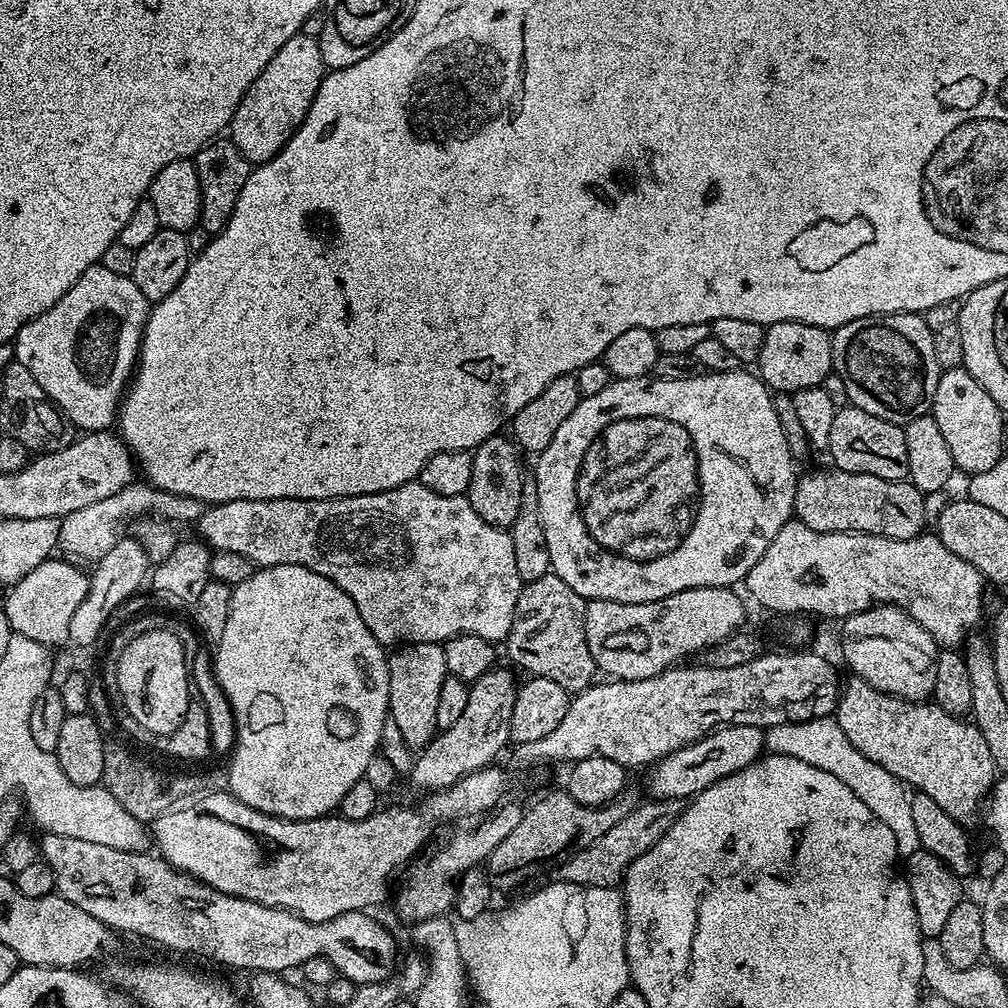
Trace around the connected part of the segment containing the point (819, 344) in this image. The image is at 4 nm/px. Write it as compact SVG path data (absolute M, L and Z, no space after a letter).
M774 322L765 327L758 375L773 393L791 394L798 390L821 387L833 370L829 329L802 322Z

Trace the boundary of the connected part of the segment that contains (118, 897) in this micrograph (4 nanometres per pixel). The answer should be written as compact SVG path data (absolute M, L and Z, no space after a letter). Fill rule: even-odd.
M44 832L41 837L38 840L40 855L50 870L54 870L59 896L66 898L66 902L74 902L74 906L86 910L86 914L98 918L117 934L129 932L132 936L153 940L172 952L193 952L228 968L248 968L249 973L284 974L287 968L299 969L308 959L319 956L328 959L339 975L350 978L350 982L358 986L377 984L397 971L396 940L367 911L347 912L330 922L311 924L281 908L262 906L246 898L222 894L208 884L195 880L187 872L180 872L159 854L148 856L147 851L123 852L114 850L114 846L85 842L82 838L66 838L66 834L53 832Z

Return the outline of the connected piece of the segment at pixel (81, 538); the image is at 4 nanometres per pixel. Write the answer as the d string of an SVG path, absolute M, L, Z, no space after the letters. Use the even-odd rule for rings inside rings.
M133 482L118 490L118 494L110 494L110 498L102 498L102 502L90 502L90 506L82 506L82 510L74 510L74 514L59 517L58 548L65 557L75 558L77 561L99 562L106 554L110 554L110 550L114 550L116 543L125 535L124 523L127 520L132 522L137 518L155 518L169 522L177 522L176 520L196 522L204 513L205 507L204 501L198 498L164 492L161 488L153 488L147 482Z

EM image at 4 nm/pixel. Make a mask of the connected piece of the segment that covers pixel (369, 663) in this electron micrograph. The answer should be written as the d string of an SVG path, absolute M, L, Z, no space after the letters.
M287 564L287 565L286 565L286 566L270 566L270 567L269 567L269 568L262 568L262 567L257 567L257 568L256 568L256 569L255 569L255 571L253 571L253 574L252 574L252 576L251 576L251 577L250 577L250 578L246 578L246 582L242 582L242 583L241 583L241 584L237 584L237 585L235 585L235 587L233 587L233 589L232 589L232 601L231 601L231 602L230 602L230 614L229 614L229 617L228 617L228 619L227 619L227 621L226 621L226 630L224 630L224 631L223 631L223 635L222 635L222 638L221 638L221 640L220 640L220 642L219 642L219 643L217 643L217 644L216 644L216 645L215 645L215 648L214 648L214 650L216 650L216 652L215 652L215 651L214 651L214 669L215 669L215 674L216 674L216 678L217 678L217 682L218 682L218 683L220 683L220 686L221 686L221 688L222 688L222 690L223 690L223 691L224 691L224 692L225 692L225 693L226 693L226 694L227 694L227 696L228 696L228 698L229 698L229 701L230 701L230 703L232 703L232 708L233 708L233 714L234 714L234 715L235 715L235 716L236 716L236 742L235 742L235 748L233 748L233 749L232 749L232 751L231 751L231 753L230 753L230 760L232 760L232 765L230 765L230 766L229 766L229 765L227 765L227 768L226 768L226 771L227 771L227 773L228 773L228 786L227 786L227 791L229 791L229 792L231 792L231 793L232 793L232 795L234 795L234 796L236 796L236 797L237 797L237 798L238 798L238 799L239 799L239 800L241 800L241 801L242 801L242 803L244 803L244 804L245 804L245 805L246 805L246 806L250 806L250 807L251 807L251 808L257 808L257 810L259 810L259 811L260 811L260 812L265 812L265 813L266 813L266 814L270 814L270 815L271 815L271 816L281 816L281 817L282 817L282 819L284 819L284 820L313 820L313 819L314 819L314 818L318 818L318 817L319 817L319 816L326 816L326 815L329 815L329 814L332 814L332 813L335 813L335 812L336 812L336 811L337 811L337 809L339 809L339 806L340 806L340 803L341 803L341 802L342 802L342 798L343 798L343 796L345 796L345 795L346 795L346 790L350 790L350 786L354 786L354 782L358 782L358 781L359 781L359 780L362 780L362 779L364 779L364 771L365 771L365 770L366 770L366 766L370 766L370 762L371 762L371 761L372 761L372 760L373 760L373 759L374 759L374 758L375 758L375 757L376 757L376 756L377 756L377 754L378 754L378 749L379 749L379 748L376 748L376 747L378 747L378 746L379 746L379 744L380 744L380 735L382 735L382 734L383 734L383 732L384 732L384 724L385 724L385 728L386 728L386 721L387 721L387 720L388 720L388 719L389 719L389 715L388 715L388 695L389 695L389 694L390 694L390 678L389 678L389 677L388 677L388 657L389 657L389 653L388 653L388 652L387 652L387 651L386 651L386 648L385 648L385 645L382 645L382 644L380 644L380 643L379 643L379 642L378 642L378 638L374 638L374 634L370 634L370 626L366 626L366 622L362 622L362 614L358 614L358 606L354 606L354 602L353 602L353 601L352 601L352 599L351 599L351 598L350 598L350 594L346 594L346 590L342 590L342 589L341 589L341 588L339 588L339 587L338 587L338 586L334 586L334 582L330 582L330 578L322 578L322 574L314 574L314 570L306 570L306 566L298 566L298 565L297 565L297 564Z

